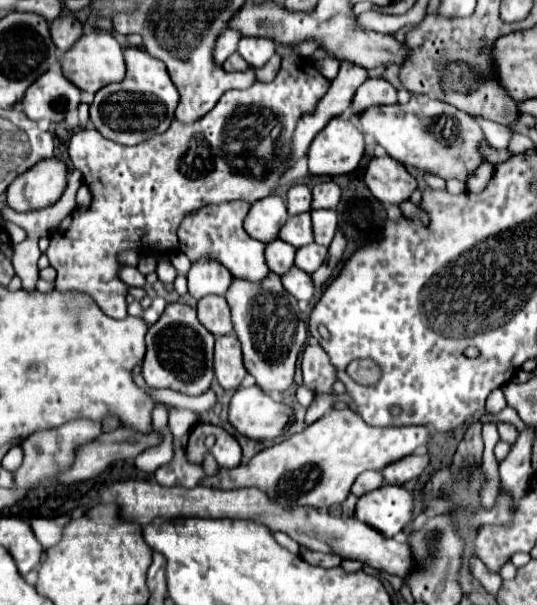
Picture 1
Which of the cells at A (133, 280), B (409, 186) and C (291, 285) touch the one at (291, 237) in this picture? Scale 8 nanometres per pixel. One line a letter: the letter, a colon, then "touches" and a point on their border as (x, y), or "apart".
A: apart
B: apart
C: apart

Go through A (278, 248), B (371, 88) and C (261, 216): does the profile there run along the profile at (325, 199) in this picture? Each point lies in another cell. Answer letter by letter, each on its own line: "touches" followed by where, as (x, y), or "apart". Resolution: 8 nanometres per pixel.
A: apart
B: apart
C: apart

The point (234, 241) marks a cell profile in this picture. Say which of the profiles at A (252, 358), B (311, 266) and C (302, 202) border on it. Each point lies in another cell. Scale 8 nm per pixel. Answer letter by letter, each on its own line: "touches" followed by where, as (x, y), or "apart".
A: touches (252, 281)
B: apart
C: apart

